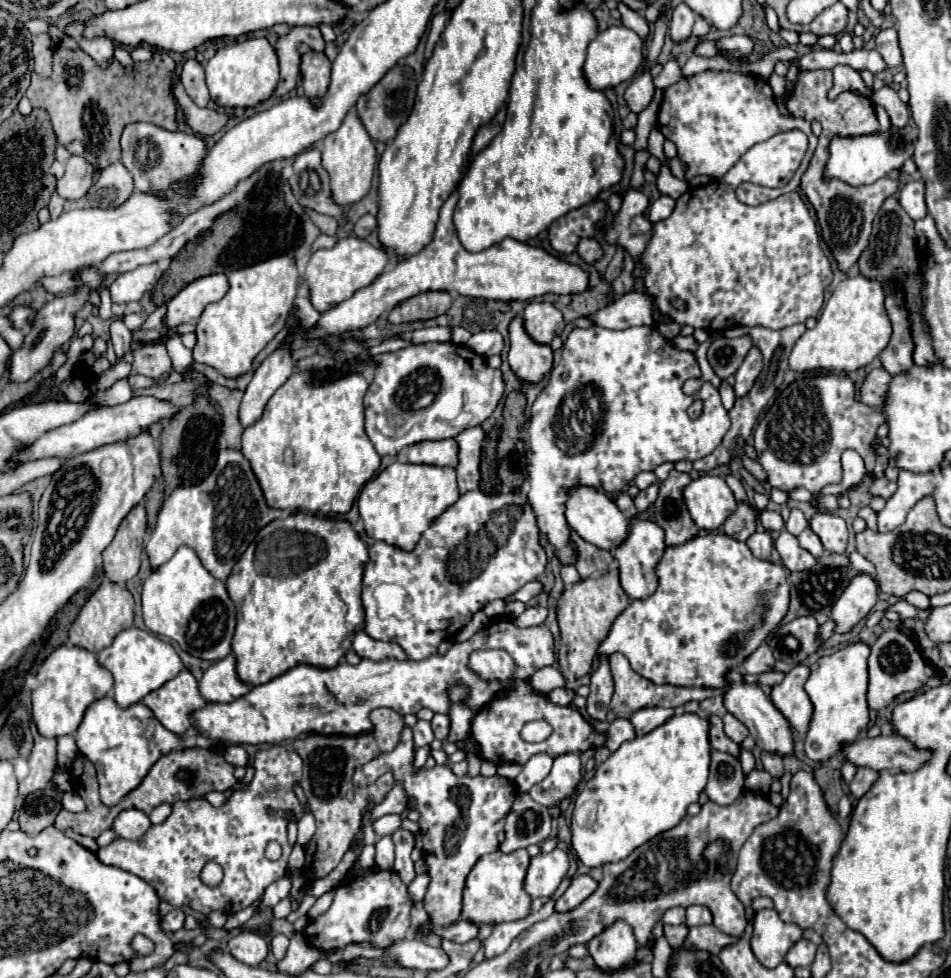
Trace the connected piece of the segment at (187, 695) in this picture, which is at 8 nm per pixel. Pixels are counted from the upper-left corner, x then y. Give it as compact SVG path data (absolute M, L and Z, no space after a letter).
M182 670L176 678L144 696L142 702L154 712L158 722L174 734L182 734L190 728L190 714L206 706L206 700L200 696L198 682L188 670Z

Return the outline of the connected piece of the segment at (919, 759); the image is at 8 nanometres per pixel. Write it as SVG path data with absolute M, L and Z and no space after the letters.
M880 736L880 738L858 738L842 750L844 758L856 766L890 772L914 772L924 766L932 752L916 748L904 736Z

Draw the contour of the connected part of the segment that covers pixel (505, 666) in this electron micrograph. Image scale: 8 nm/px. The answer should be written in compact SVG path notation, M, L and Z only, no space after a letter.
M480 650L470 656L470 668L476 670L484 680L510 678L514 672L514 660L508 652L500 650Z

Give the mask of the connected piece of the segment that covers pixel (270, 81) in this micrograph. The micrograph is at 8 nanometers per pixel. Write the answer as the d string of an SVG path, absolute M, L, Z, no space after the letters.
M248 38L244 42L224 46L206 62L204 68L210 96L220 108L254 108L268 100L278 84L276 50L266 38Z

